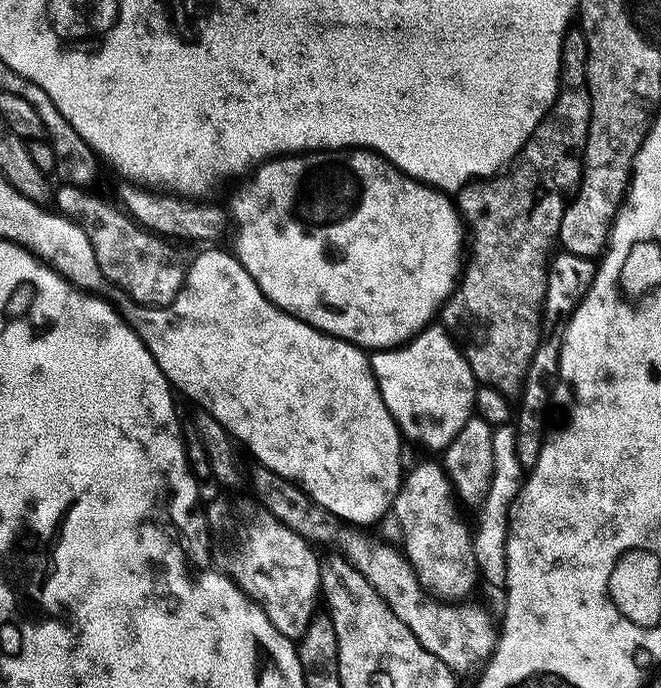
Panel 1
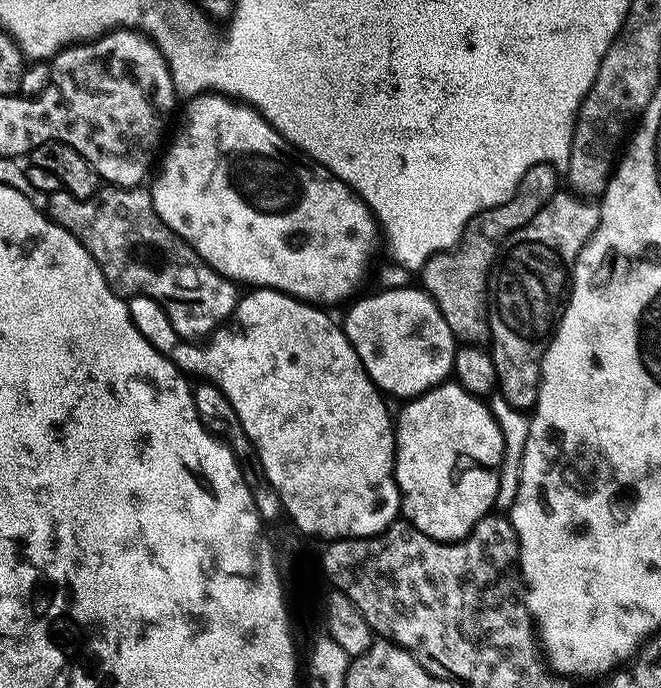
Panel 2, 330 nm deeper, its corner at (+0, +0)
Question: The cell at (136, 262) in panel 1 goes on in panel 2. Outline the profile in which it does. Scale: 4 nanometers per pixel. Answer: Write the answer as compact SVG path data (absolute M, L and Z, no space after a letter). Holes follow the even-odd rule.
M104 186L83 200L61 190L49 195L46 212L55 224L78 238L94 262L98 262L113 292L125 298L154 300L163 311L165 308L181 341L196 342L207 337L236 309L237 285L218 275L183 238L162 222L158 210L154 210L151 191L140 186Z

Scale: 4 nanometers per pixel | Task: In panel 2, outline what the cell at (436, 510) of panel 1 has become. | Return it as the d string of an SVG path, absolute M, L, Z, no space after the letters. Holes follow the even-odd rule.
M445 382L420 396L411 397L395 417L396 485L400 487L400 506L403 519L422 530L432 540L454 544L467 540L474 526L493 511L500 463L504 457L502 430L492 416L492 409L481 397L462 390L455 382Z

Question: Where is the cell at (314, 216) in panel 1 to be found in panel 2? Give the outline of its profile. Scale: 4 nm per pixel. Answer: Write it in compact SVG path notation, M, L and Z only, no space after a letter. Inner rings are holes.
M201 94L191 97L184 108L184 121L172 140L172 145L163 153L164 169L160 177L150 185L154 210L185 242L195 250L200 257L220 276L241 285L252 284L256 288L273 288L275 292L284 292L295 300L302 300L317 306L329 306L344 300L347 296L357 295L356 287L364 280L368 272L368 263L376 252L376 232L378 236L378 221L372 214L371 208L363 198L353 192L352 187L332 175L329 168L323 168L317 160L312 160L300 152L294 145L289 144L278 130L274 130L265 122L263 116L254 108L249 108L243 102L237 102L219 94Z

